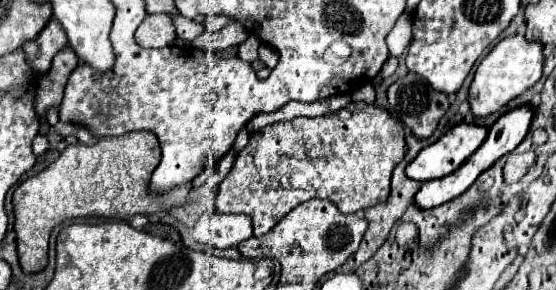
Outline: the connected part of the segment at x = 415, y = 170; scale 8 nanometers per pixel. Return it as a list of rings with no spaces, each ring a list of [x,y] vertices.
[[[460,123],[442,135],[436,143],[424,147],[406,167],[406,177],[414,181],[442,179],[454,173],[486,139],[488,129]]]

